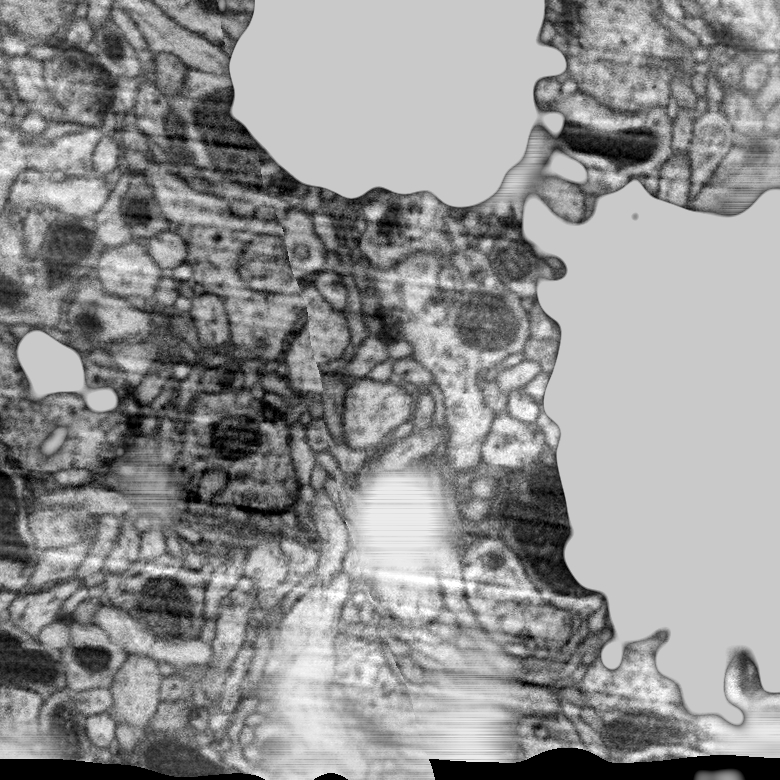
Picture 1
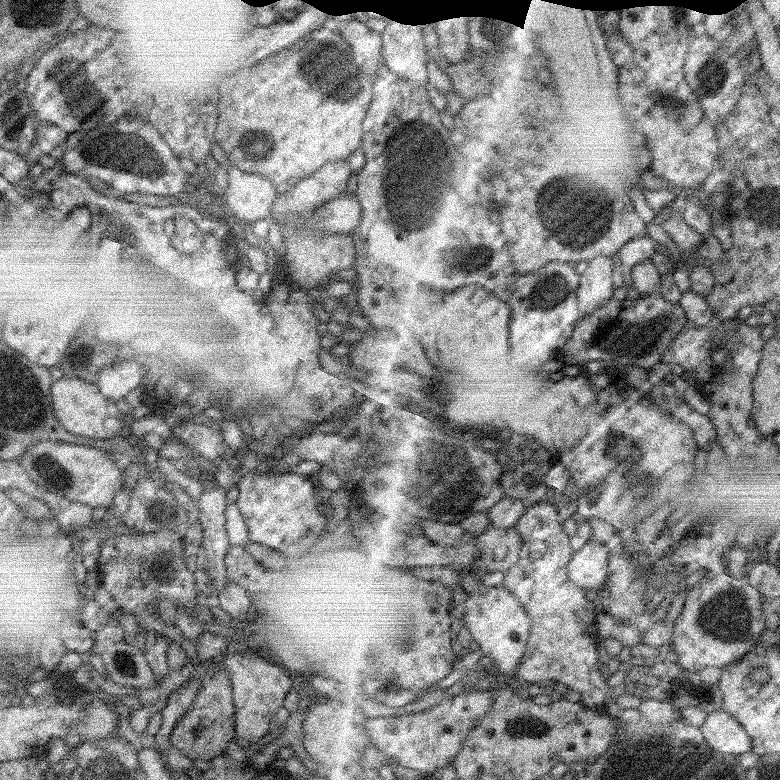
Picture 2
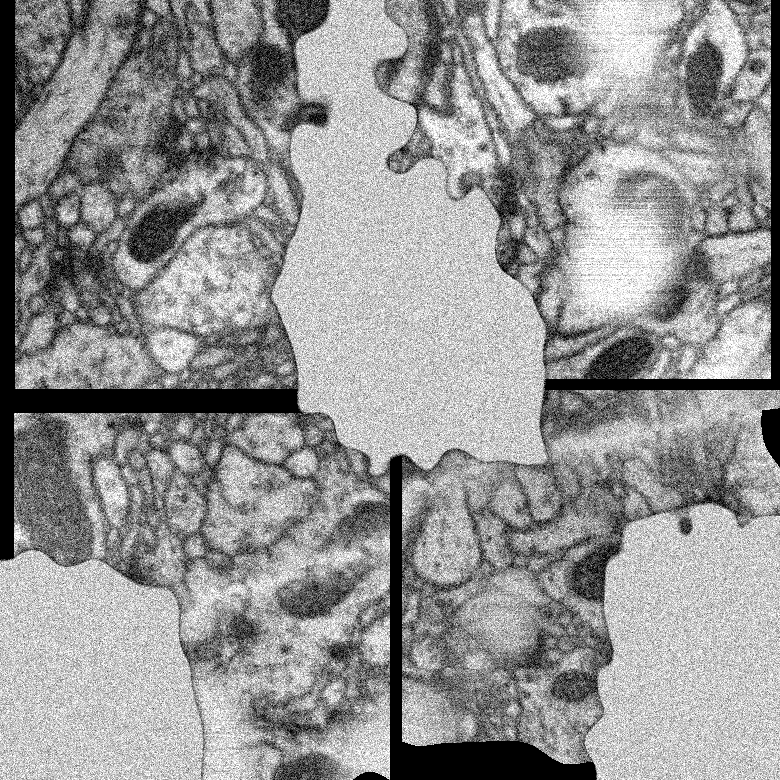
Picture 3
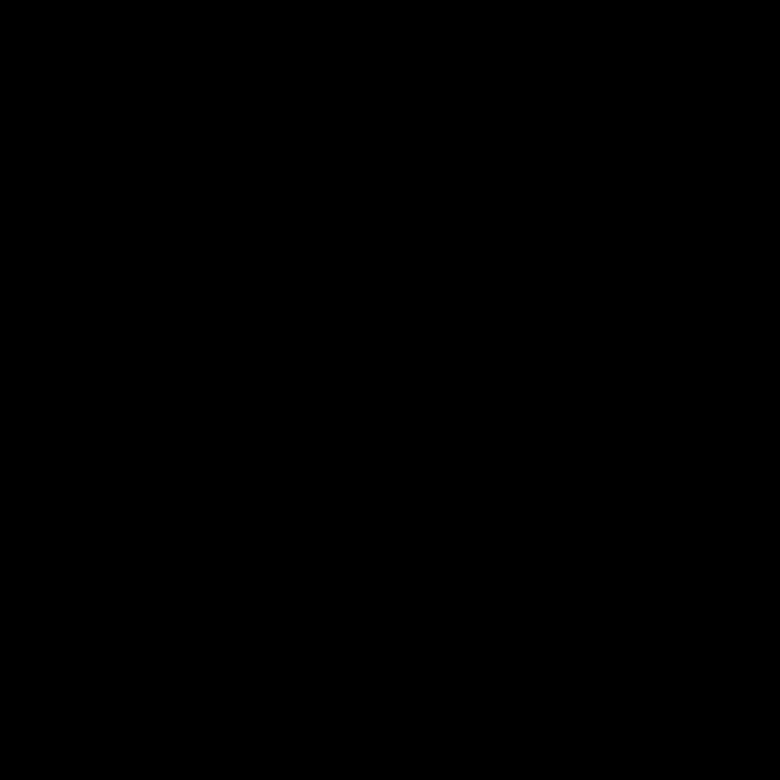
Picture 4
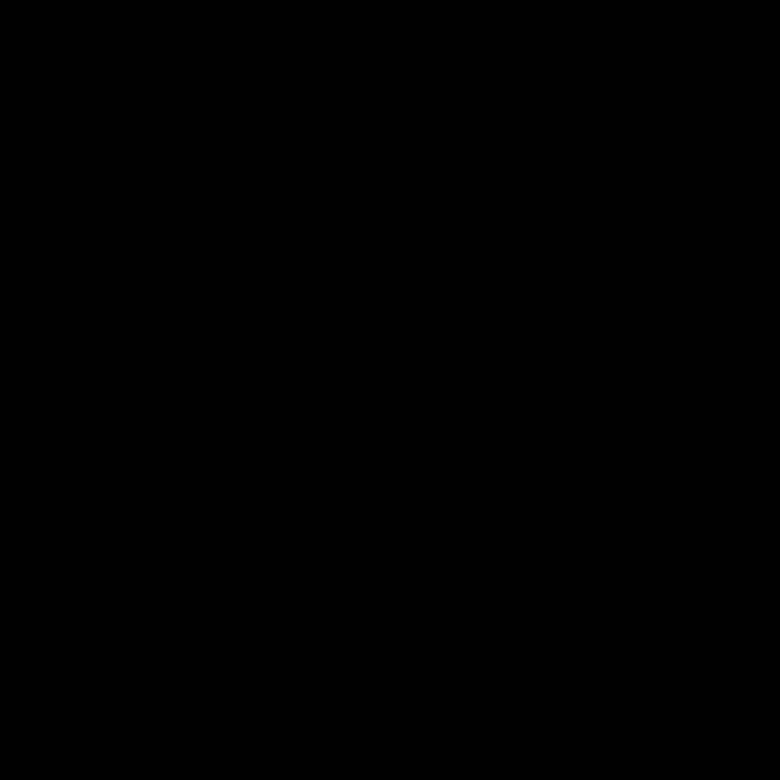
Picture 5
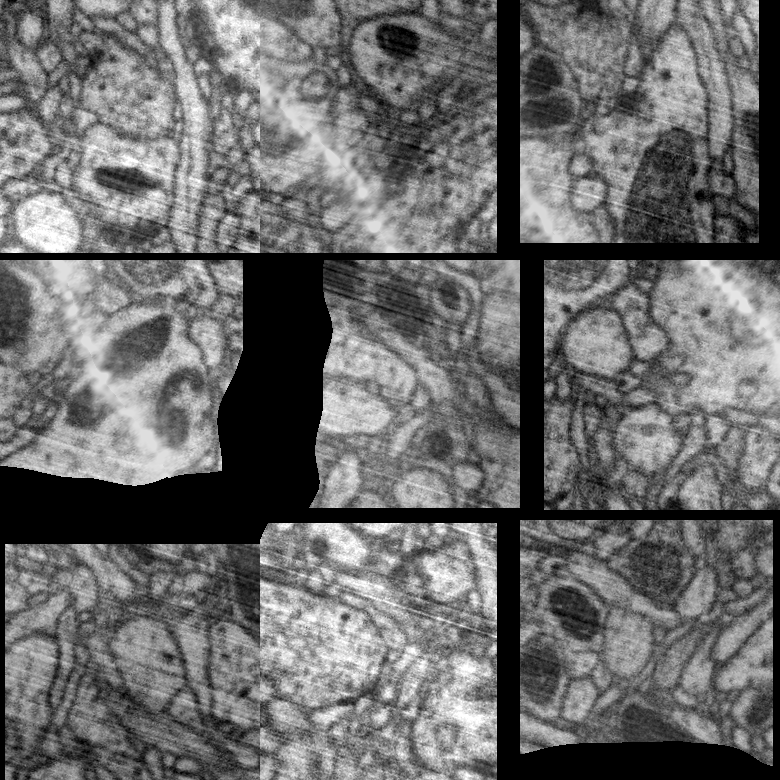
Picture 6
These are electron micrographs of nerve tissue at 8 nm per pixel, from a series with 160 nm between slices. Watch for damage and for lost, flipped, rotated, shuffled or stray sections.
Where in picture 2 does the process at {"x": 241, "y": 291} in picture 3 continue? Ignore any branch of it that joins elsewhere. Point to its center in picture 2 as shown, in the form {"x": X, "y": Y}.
{"x": 467, "y": 332}

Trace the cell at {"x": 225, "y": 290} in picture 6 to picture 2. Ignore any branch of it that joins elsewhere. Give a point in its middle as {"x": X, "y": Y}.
{"x": 721, "y": 616}

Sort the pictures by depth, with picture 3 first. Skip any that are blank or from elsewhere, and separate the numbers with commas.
3, 2, 1, 6

